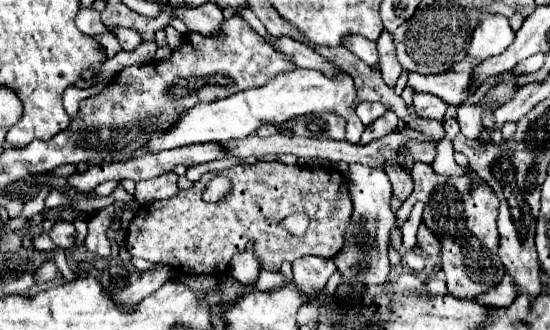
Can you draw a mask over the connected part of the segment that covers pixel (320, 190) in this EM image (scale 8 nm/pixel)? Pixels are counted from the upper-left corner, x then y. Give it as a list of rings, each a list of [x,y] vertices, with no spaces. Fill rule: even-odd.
[[[254,162],[254,164],[238,164],[224,172],[208,172],[204,174],[196,186],[190,190],[180,190],[178,196],[170,200],[156,200],[144,206],[144,214],[138,212],[126,230],[126,248],[134,258],[146,258],[150,262],[168,264],[184,274],[196,276],[222,276],[226,274],[232,258],[244,250],[244,244],[250,240],[254,246],[254,256],[260,260],[262,268],[278,272],[282,262],[294,262],[302,256],[314,254],[322,258],[332,258],[344,244],[344,228],[348,226],[348,216],[352,212],[352,200],[348,200],[348,184],[338,174],[332,172],[332,166],[310,168],[310,166],[286,166],[282,162]],[[214,176],[226,176],[232,182],[232,190],[218,202],[204,202],[202,192]],[[294,212],[306,212],[310,216],[310,226],[304,236],[292,236],[280,226],[280,220]]]

